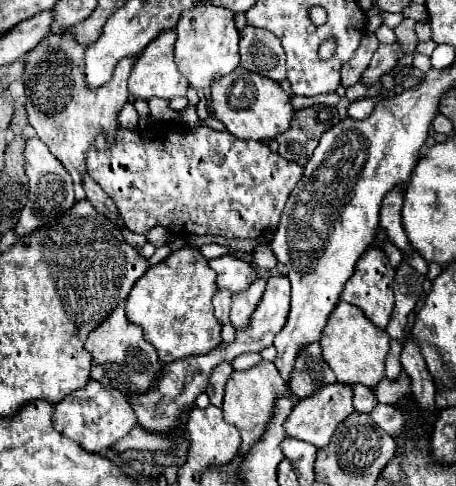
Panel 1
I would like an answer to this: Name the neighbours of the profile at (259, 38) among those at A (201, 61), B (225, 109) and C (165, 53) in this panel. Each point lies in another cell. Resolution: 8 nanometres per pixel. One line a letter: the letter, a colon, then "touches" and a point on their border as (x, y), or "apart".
A: touches (239, 48)
B: touches (260, 73)
C: apart

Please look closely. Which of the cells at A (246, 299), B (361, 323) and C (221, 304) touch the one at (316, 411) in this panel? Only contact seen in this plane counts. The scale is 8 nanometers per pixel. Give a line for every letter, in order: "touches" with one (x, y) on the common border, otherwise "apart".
A: apart
B: touches (343, 383)
C: apart

